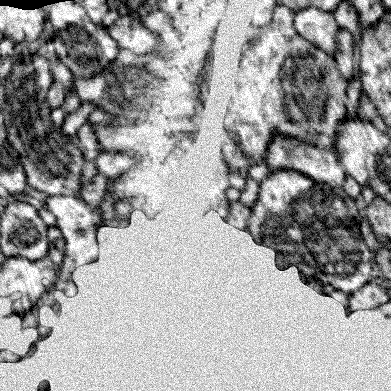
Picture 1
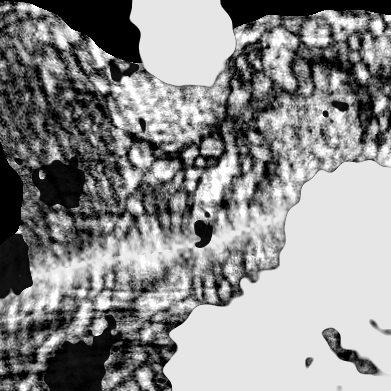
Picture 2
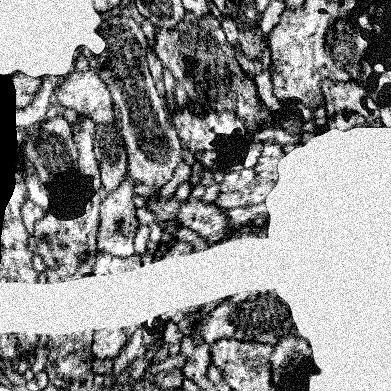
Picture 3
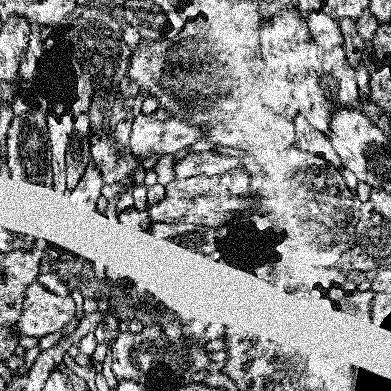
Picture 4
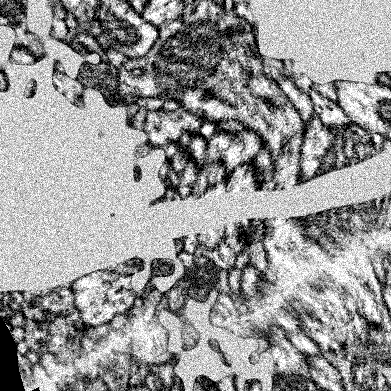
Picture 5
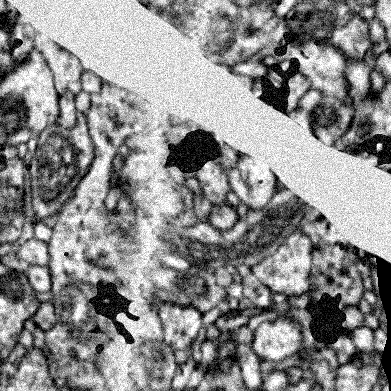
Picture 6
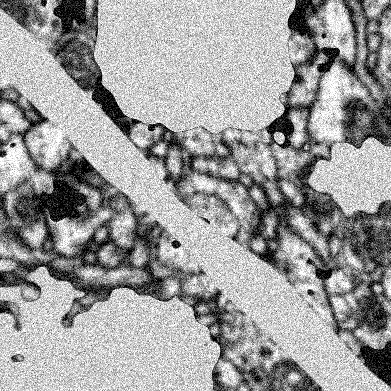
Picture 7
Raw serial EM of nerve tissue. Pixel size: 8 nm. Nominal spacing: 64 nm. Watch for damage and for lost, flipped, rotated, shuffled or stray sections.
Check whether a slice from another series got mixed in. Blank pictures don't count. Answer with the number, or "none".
2

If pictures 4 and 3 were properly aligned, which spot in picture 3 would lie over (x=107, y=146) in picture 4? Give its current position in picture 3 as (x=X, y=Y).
(x=146, y=144)

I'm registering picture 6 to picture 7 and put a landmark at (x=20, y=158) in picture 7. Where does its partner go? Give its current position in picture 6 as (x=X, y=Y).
(x=345, y=73)

